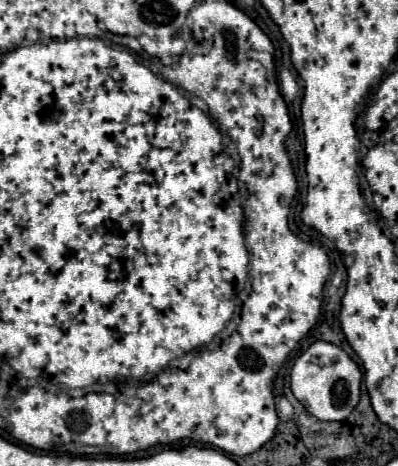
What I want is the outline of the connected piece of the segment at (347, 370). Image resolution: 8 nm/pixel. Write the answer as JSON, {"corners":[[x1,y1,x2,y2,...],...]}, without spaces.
{"corners":[[327,341,313,343,291,369,291,391,297,401,321,421,343,421,359,403,361,371,357,363,337,345]]}

